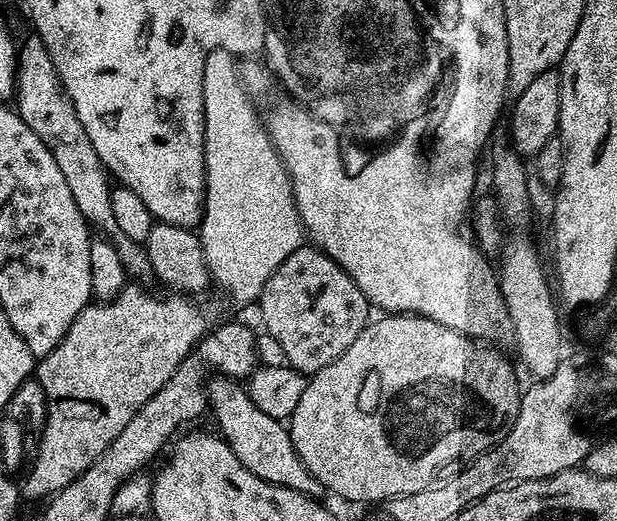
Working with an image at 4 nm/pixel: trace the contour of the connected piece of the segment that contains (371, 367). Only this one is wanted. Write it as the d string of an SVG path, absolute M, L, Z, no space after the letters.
M386 313L378 318L366 324L360 337L336 361L307 378L300 402L288 420L292 445L308 473L329 494L331 491L350 503L382 505L397 495L437 487L509 433L522 400L518 375L498 352L501 350L476 345L470 336L423 315Z

